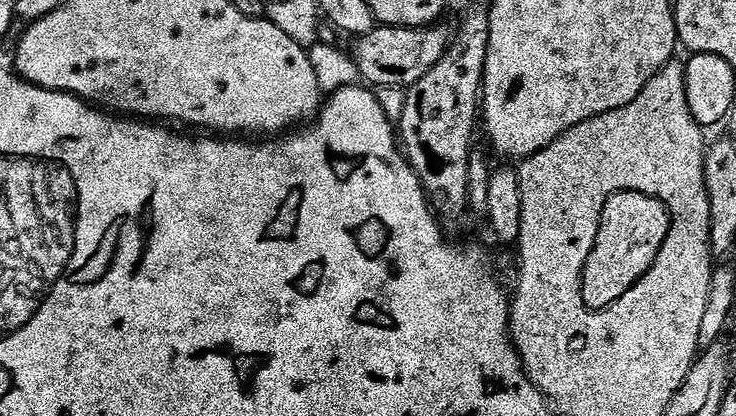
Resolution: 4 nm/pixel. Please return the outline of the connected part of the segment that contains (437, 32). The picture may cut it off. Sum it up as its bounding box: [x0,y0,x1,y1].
[355,22,453,90]

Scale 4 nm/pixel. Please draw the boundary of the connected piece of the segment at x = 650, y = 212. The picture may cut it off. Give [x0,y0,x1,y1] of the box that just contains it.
[583,191,669,311]

